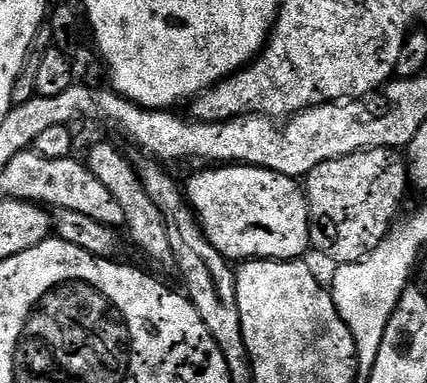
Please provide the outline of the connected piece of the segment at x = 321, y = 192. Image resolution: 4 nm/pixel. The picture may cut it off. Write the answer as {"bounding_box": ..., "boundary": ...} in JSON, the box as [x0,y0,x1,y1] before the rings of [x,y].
{"bounding_box":[303,149,409,263],"boundary":[[[364,149],[327,163],[319,163],[319,167],[315,167],[315,171],[311,171],[303,181],[305,200],[309,202],[309,239],[312,248],[330,257],[333,263],[361,262],[376,250],[380,241],[394,227],[401,200],[405,197],[405,185],[409,184],[406,158],[395,149]]]}

